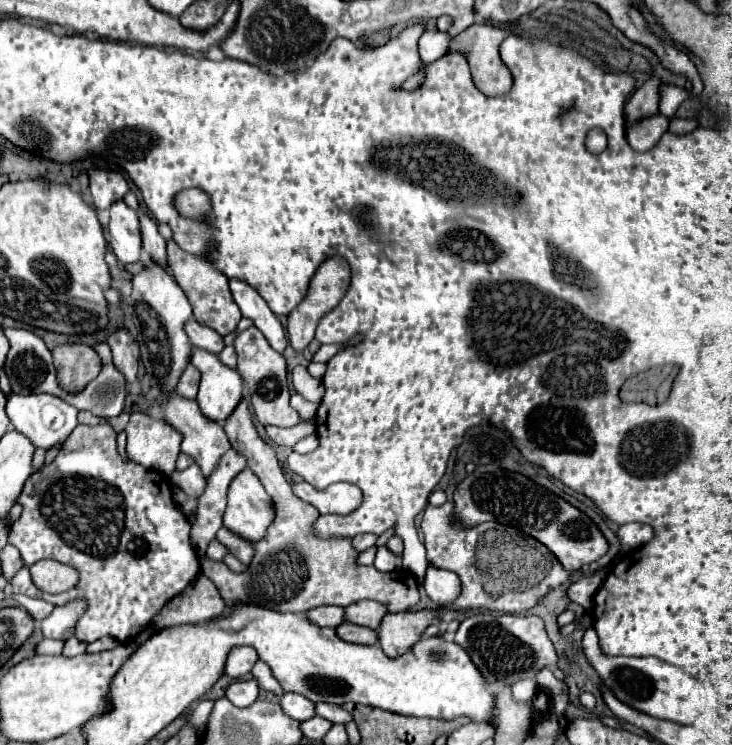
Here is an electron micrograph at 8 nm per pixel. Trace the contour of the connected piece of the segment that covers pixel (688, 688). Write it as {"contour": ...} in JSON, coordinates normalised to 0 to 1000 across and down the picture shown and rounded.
{"contour":[[[810,840],[799,846],[796,854],[796,872],[805,883],[805,891],[813,897],[813,902],[821,907],[824,918],[854,945],[862,950],[881,956],[887,961],[903,964],[903,966],[919,966],[928,972],[944,972],[949,964],[949,942],[963,942],[960,918],[941,907],[939,902],[928,899],[925,894],[917,894],[900,883],[835,883],[827,881],[818,870],[818,858]]]}

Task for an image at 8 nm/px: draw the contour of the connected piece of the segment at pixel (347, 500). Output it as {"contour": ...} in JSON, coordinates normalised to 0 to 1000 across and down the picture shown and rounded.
{"contour":[[[419,647],[400,650],[400,660],[408,663],[411,671],[428,677],[439,690],[471,690],[471,685],[485,685],[493,674],[493,658],[482,650],[455,650],[444,660],[425,655]]]}

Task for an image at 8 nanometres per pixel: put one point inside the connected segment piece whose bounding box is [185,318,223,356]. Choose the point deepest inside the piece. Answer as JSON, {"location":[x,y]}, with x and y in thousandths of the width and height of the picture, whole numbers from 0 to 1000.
{"location":[275,452]}

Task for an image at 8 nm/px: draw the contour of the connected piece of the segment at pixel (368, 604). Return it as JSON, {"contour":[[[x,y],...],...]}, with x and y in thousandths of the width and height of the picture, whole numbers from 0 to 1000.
{"contour":[[[493,805],[488,811],[471,813],[471,835],[501,840],[510,846],[515,846],[526,824],[529,824],[529,816],[512,805]]]}

